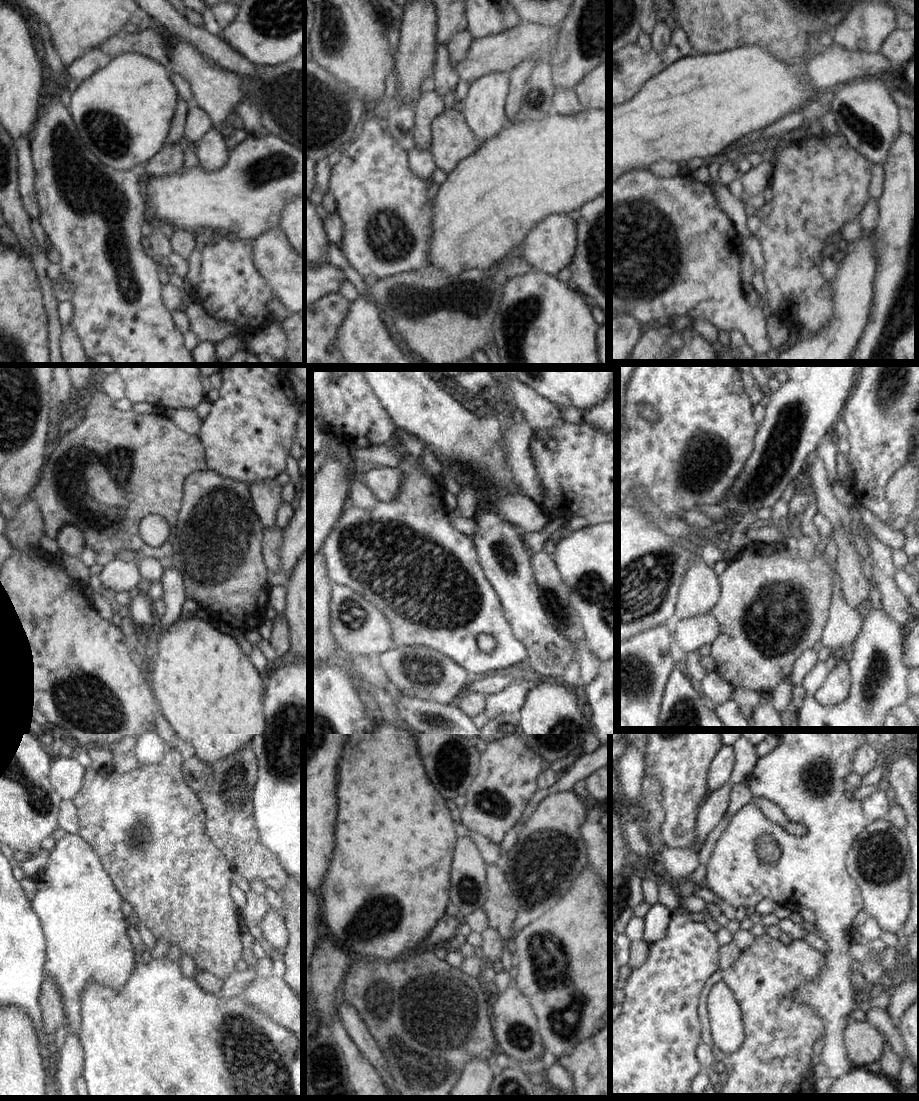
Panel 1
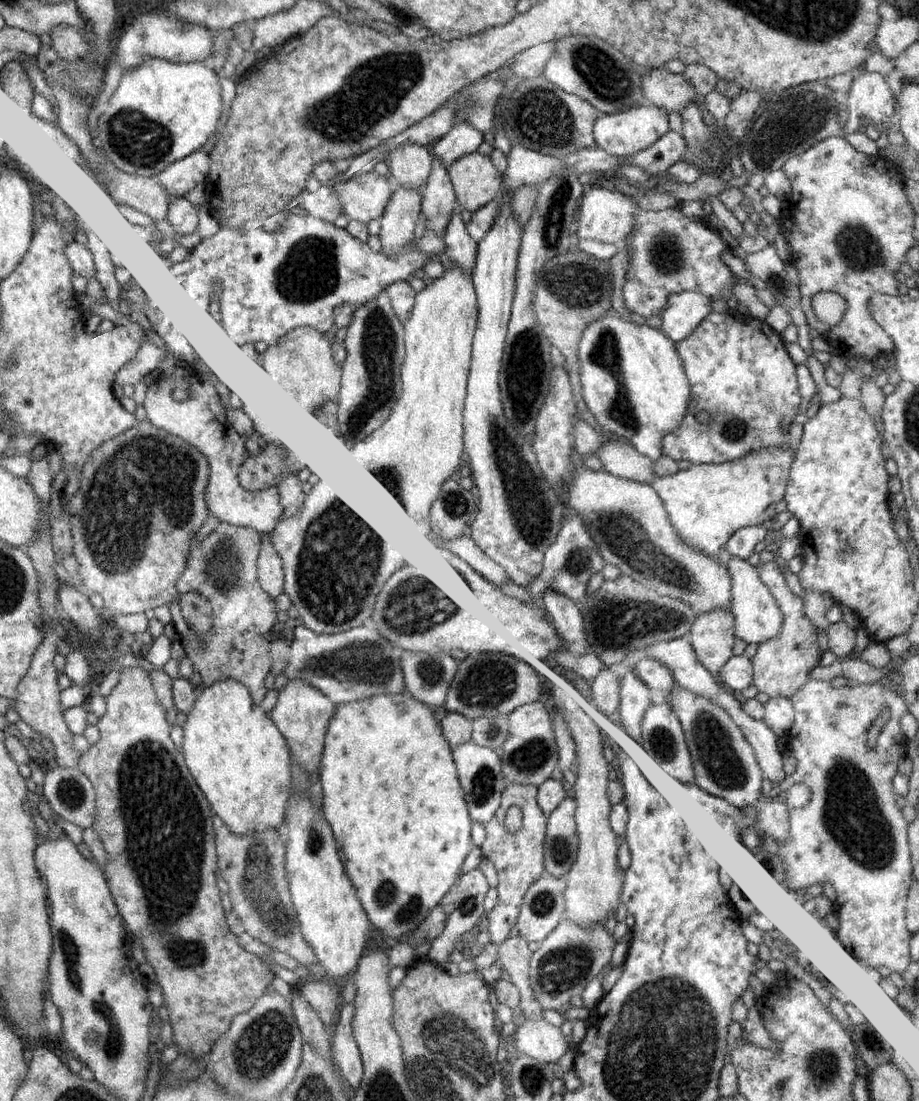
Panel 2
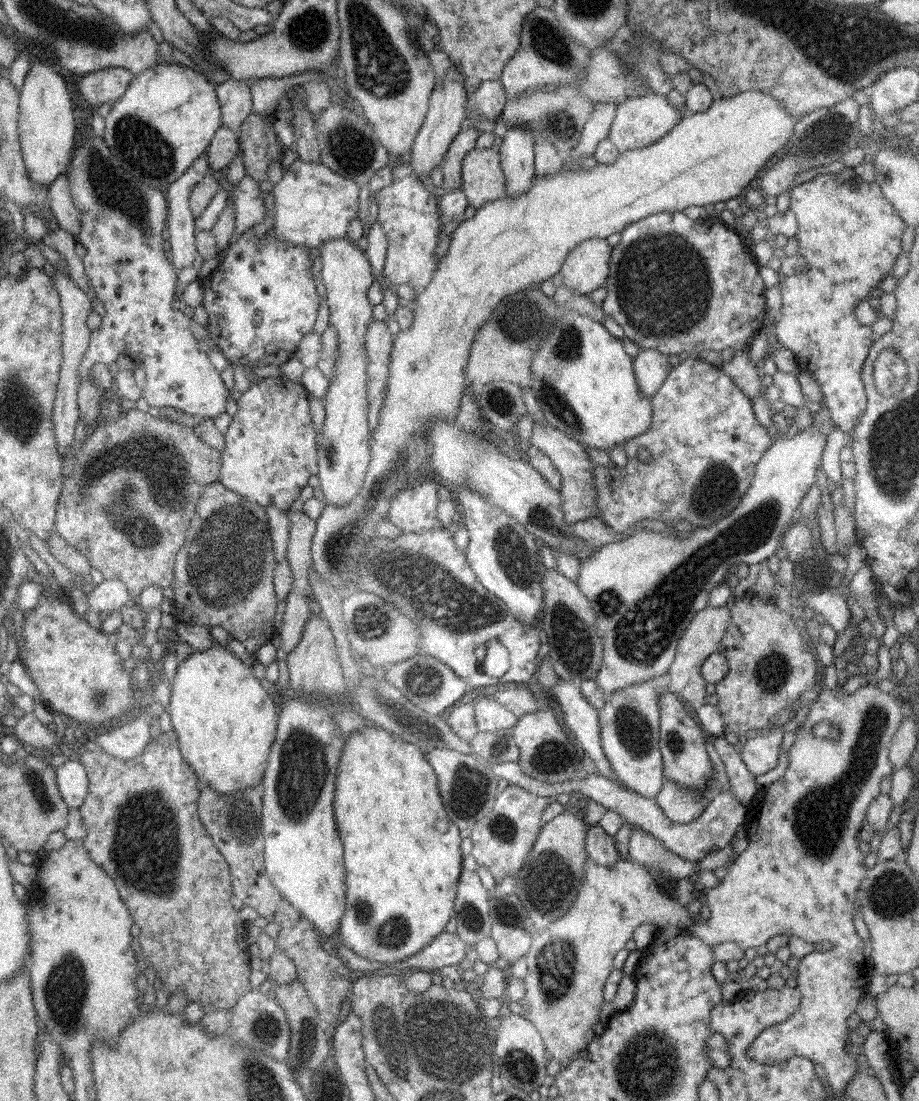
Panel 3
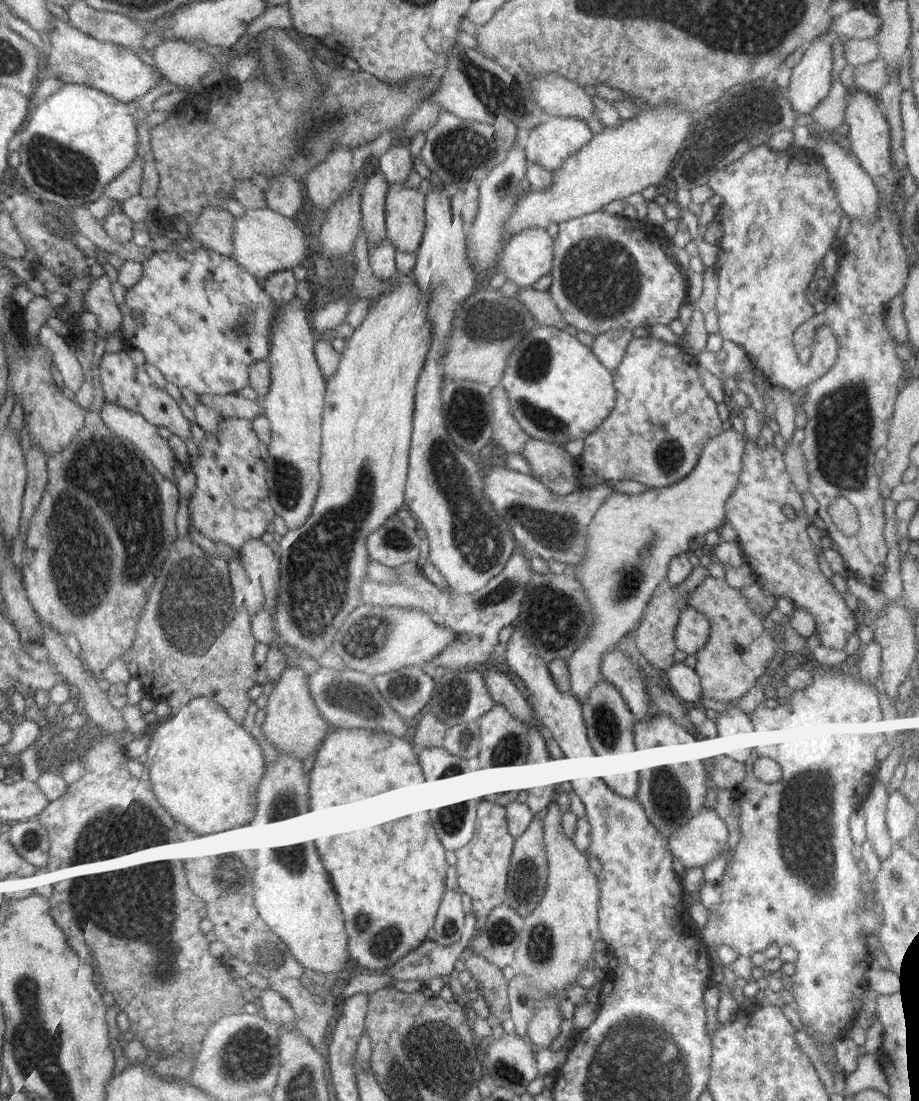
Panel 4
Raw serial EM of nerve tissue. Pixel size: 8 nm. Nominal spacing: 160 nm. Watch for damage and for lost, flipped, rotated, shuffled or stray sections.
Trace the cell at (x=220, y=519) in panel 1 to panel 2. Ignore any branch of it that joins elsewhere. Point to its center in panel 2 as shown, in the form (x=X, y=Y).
(x=224, y=568)

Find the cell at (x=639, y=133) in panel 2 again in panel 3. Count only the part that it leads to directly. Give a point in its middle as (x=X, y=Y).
(x=641, y=122)

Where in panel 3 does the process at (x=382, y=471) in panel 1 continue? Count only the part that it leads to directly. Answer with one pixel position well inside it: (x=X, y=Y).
(x=414, y=510)

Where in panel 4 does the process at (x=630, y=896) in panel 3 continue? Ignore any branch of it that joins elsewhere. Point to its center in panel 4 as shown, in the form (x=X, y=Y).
(x=557, y=938)

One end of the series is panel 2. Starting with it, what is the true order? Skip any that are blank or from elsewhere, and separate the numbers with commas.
2, 4, 3, 1

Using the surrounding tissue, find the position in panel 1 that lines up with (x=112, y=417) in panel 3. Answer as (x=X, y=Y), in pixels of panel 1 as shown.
(x=97, y=415)

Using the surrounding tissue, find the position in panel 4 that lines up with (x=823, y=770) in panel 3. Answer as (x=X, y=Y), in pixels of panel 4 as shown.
(x=803, y=751)

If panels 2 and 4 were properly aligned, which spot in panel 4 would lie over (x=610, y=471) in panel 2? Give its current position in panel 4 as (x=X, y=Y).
(x=564, y=484)

